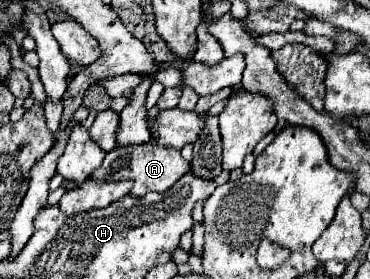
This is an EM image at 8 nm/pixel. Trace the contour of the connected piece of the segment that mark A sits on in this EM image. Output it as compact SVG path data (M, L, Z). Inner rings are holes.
M148 142L148 144L138 144L138 146L126 146L126 148L116 146L114 150L106 154L102 166L90 174L90 180L106 180L106 182L132 180L134 186L130 190L130 196L144 196L146 192L166 192L188 170L190 170L188 162L180 156L176 148L170 148L170 146L162 148Z

